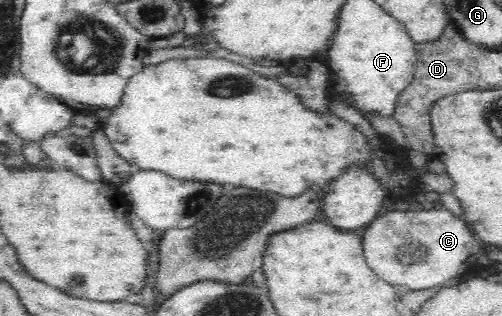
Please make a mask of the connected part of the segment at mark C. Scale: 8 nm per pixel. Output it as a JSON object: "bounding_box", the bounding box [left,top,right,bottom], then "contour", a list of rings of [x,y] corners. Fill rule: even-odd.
{"bounding_box":[364,209,483,289],"contour":[[[413,209],[409,211],[390,211],[384,217],[377,217],[368,224],[364,233],[364,257],[368,267],[390,285],[406,285],[408,289],[430,289],[445,287],[450,279],[458,279],[477,262],[478,253],[483,244],[474,236],[462,217],[458,218],[446,209]],[[406,247],[408,259],[414,263],[406,263],[396,259],[398,251]],[[408,267],[408,273],[406,273]]]}

